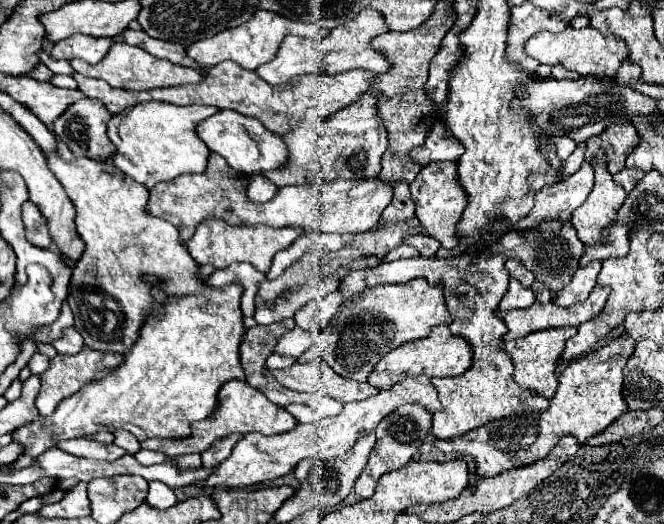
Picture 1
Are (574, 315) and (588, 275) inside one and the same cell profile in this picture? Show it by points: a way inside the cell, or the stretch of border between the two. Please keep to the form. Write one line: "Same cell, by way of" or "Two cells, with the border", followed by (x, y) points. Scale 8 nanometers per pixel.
Two cells, with the border (555, 300), (556, 305), (559, 306), (574, 306), (575, 304), (586, 302), (587, 298), (589, 298), (591, 292), (596, 287)

